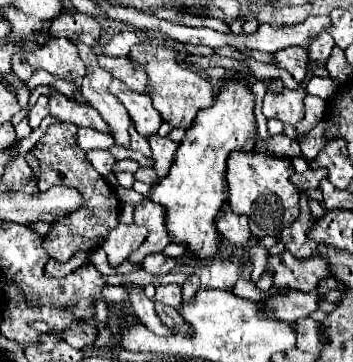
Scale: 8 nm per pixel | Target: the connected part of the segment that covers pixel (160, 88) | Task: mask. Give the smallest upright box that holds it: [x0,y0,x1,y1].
[129,44,215,128]

